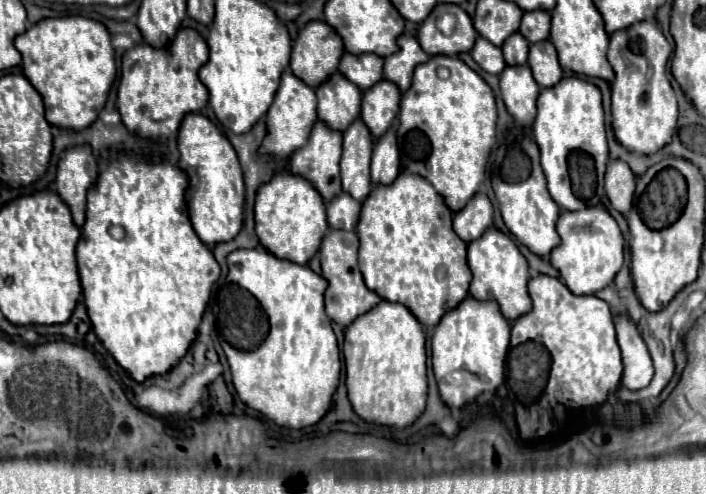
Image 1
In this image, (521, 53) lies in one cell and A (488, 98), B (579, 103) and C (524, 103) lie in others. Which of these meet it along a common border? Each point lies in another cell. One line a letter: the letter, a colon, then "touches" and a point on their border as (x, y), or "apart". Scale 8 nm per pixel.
A: apart
B: apart
C: touches (516, 65)

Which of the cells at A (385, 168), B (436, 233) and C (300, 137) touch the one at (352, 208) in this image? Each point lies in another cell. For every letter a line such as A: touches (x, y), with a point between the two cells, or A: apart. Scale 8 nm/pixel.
A: apart
B: touches (359, 215)
C: apart

